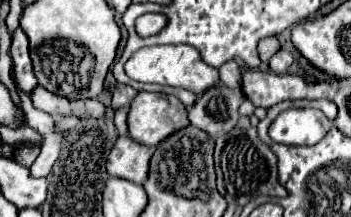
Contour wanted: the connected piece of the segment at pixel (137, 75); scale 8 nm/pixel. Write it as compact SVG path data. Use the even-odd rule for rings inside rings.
M167 44L167 46L149 46L141 48L127 60L125 72L133 80L143 83L157 83L172 87L182 87L196 95L205 92L219 82L219 72L209 64L203 64L199 52L189 44Z

